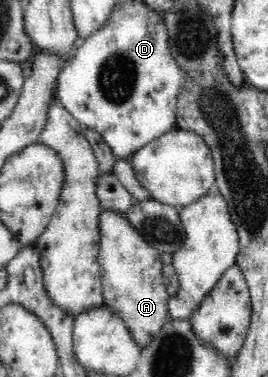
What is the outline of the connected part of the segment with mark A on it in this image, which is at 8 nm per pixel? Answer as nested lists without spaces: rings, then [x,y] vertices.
[[[102,209],[99,216],[100,229],[100,250],[98,253],[98,264],[101,266],[102,275],[102,294],[104,303],[113,312],[119,314],[119,317],[125,324],[135,343],[144,348],[155,337],[155,334],[163,327],[163,324],[169,319],[168,301],[169,296],[163,283],[162,266],[160,252],[149,245],[143,236],[131,225],[124,213],[109,209]]]

